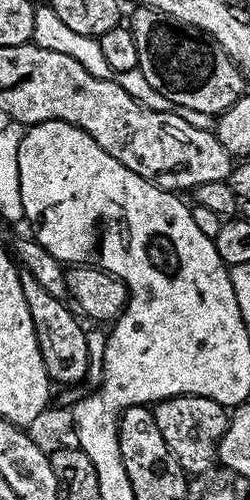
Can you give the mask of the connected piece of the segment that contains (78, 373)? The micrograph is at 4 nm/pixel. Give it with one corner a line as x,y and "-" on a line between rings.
22,269
20,276
23,296
31,311
31,324
35,328
35,340
39,344
39,356
43,356
47,376
54,383
61,382
62,387
81,384
89,370
89,338
81,327
82,319
62,299
51,296
51,292
47,292
47,288
31,276
31,272

